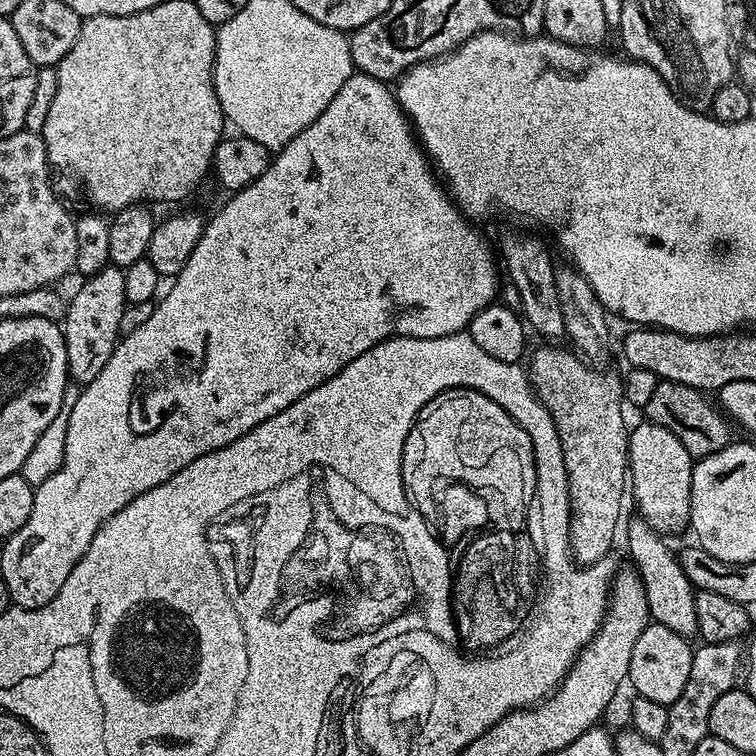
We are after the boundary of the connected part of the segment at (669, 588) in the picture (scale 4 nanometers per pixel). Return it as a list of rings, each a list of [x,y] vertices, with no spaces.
[[[633,518],[628,524],[628,552],[633,556],[634,567],[639,572],[648,603],[649,617],[655,623],[674,630],[674,634],[685,638],[695,637],[698,633],[698,614],[694,614],[694,598],[697,589],[692,587],[684,568],[680,565],[677,553],[668,549],[663,535],[655,532],[648,523]]]

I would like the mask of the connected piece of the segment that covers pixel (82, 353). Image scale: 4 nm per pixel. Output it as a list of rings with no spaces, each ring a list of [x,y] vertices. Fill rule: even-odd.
[[[109,266],[98,270],[98,274],[87,277],[84,285],[67,301],[62,317],[62,331],[66,342],[69,377],[77,385],[87,386],[102,374],[102,366],[110,362],[116,345],[121,339],[120,323],[128,304],[124,269]]]

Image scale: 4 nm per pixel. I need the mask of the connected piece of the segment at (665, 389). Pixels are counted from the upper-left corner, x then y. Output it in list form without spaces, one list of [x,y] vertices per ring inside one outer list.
[[[661,380],[654,386],[654,394],[650,402],[646,402],[642,412],[643,415],[648,415],[645,417],[651,423],[660,424],[670,430],[670,434],[674,434],[674,438],[678,438],[678,442],[686,446],[690,455],[701,458],[716,454],[734,440],[734,435],[728,429],[729,417],[713,401],[712,405],[708,400],[711,399],[697,388],[682,386],[682,382]]]

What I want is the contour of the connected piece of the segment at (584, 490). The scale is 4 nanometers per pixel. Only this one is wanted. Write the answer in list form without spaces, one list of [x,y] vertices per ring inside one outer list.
[[[540,348],[526,364],[528,381],[531,382],[536,396],[546,406],[554,426],[558,426],[558,438],[562,438],[562,458],[568,479],[570,498],[570,534],[568,547],[577,564],[587,566],[605,559],[616,540],[616,527],[620,524],[620,507],[626,500],[626,481],[628,470],[629,425],[624,425],[624,390],[621,377],[612,376],[607,380],[603,371],[589,366],[575,351],[564,348]]]

